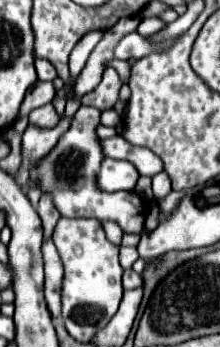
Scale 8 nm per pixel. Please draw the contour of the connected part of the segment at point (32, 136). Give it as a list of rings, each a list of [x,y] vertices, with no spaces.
[[[62,119],[52,129],[28,123],[28,127],[22,135],[22,165],[20,165],[20,171],[16,175],[16,181],[20,183],[20,187],[28,185],[28,169],[30,169],[28,163],[36,161],[38,155],[44,157],[58,143],[62,131],[66,131],[68,125],[70,125],[70,119]]]

